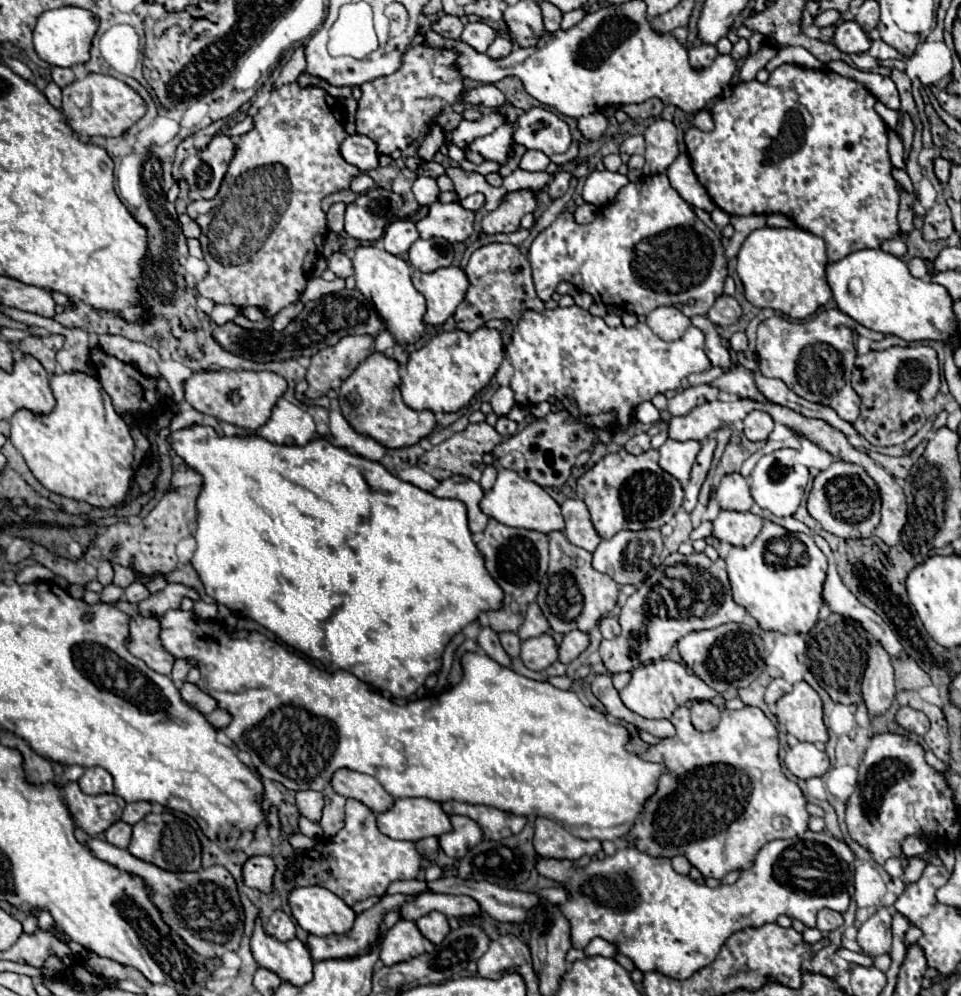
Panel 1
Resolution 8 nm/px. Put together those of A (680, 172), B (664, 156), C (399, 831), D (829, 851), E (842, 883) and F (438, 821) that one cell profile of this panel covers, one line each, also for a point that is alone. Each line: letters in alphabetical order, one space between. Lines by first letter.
A
B
C F
D E

